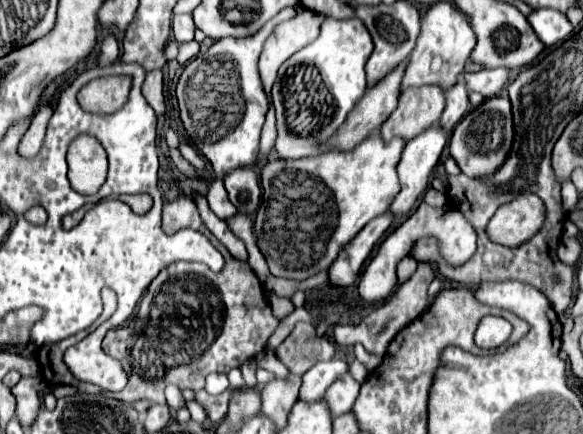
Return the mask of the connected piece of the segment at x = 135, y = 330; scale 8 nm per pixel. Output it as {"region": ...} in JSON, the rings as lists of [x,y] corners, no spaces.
{"region":[[[188,197],[170,201],[162,209],[164,233],[176,233],[182,227],[190,227],[212,241],[226,259],[224,271],[214,275],[202,263],[174,263],[158,273],[142,297],[144,305],[140,307],[140,313],[130,325],[110,329],[104,337],[104,351],[124,361],[130,379],[128,391],[102,391],[104,397],[114,397],[124,403],[138,399],[164,403],[164,387],[168,383],[174,383],[180,389],[200,391],[204,389],[208,373],[228,373],[232,367],[240,367],[246,359],[264,351],[268,337],[280,325],[254,271],[248,263],[234,259],[228,249],[214,239],[202,223],[196,203]]]}

